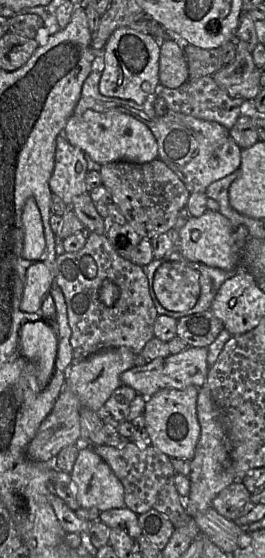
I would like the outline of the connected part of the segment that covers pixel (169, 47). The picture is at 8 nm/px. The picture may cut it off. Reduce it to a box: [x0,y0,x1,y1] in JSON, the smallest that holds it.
[159,37,189,87]

